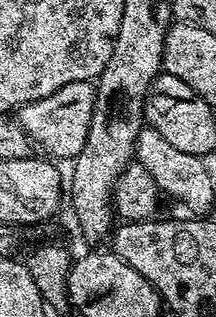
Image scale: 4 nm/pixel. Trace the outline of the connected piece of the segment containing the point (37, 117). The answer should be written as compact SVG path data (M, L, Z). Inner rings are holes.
M90 81L71 82L55 90L55 94L47 98L24 105L19 112L19 123L36 143L38 140L50 152L50 157L58 161L72 161L81 153L87 142L87 130L91 126L91 114L95 110L96 97L96 87Z

